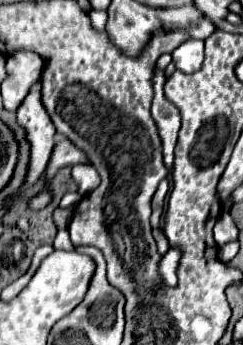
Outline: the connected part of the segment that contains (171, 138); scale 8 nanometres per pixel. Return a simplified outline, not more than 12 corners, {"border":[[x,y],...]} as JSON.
{"border":[[154,68],[152,118],[156,120],[164,164],[170,170],[180,130],[180,114],[164,98],[164,70]]}

